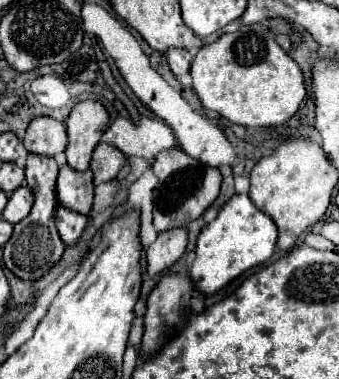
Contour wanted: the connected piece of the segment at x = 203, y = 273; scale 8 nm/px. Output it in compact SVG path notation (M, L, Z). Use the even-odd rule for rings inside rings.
M234 194L218 212L218 216L200 232L196 242L196 258L190 266L190 278L194 288L202 292L204 298L216 294L234 278L244 274L246 270L264 264L276 250L278 228L272 218L264 216L248 194Z

